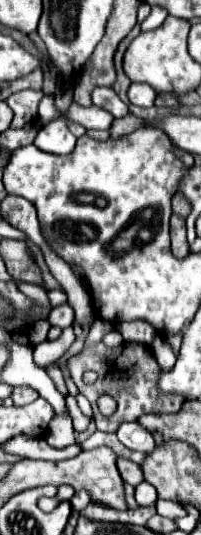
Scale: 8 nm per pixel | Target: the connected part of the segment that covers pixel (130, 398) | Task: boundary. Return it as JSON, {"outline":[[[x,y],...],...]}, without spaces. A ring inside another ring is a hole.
{"outline":[[[98,343],[90,351],[70,357],[68,369],[70,369],[72,381],[76,383],[80,393],[92,403],[96,427],[104,433],[114,433],[120,423],[136,421],[142,413],[176,413],[184,403],[184,399],[178,399],[176,395],[162,395],[162,391],[158,391],[158,387],[154,387],[154,375],[158,375],[160,367],[158,367],[156,359],[152,357],[150,347],[142,347],[142,343],[122,343],[120,351],[108,349],[102,343]],[[86,371],[96,371],[98,379],[94,383],[86,383],[82,379]],[[104,393],[110,395],[118,403],[116,413],[110,417],[104,417],[96,405],[98,397]]]}

